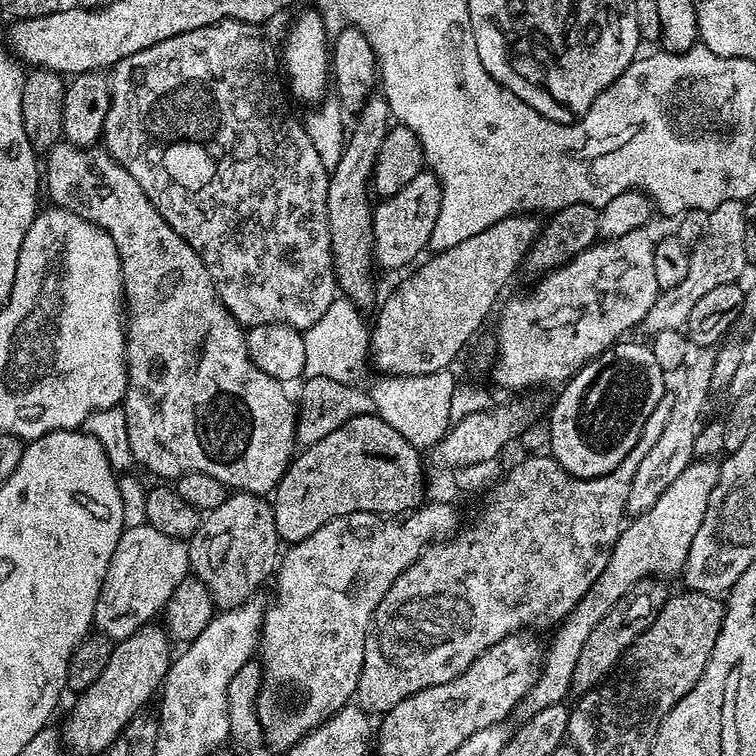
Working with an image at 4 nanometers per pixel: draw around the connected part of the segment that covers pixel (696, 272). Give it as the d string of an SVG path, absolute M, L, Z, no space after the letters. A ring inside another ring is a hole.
M731 200L722 202L722 206L712 209L708 213L706 230L702 238L691 245L690 270L686 278L678 286L663 289L656 297L654 306L646 314L642 331L648 338L655 338L663 332L679 332L687 329L690 310L710 290L718 286L737 283L744 272L744 267L749 267L746 258L746 214L744 213L745 201Z

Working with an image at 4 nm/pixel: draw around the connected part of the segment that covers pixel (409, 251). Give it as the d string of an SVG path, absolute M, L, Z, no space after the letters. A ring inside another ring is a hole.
M431 170L410 178L398 194L381 199L372 209L372 254L375 263L384 268L407 269L413 263L411 260L431 245L441 202L440 179Z

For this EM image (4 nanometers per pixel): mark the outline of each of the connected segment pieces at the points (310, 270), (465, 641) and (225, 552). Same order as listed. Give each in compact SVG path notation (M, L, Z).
M224 20L221 24L211 24L174 38L166 38L130 58L122 58L110 72L112 97L110 110L106 114L106 126L102 137L103 147L123 166L142 186L150 202L166 218L185 242L202 258L208 268L208 278L216 288L216 299L227 308L229 315L241 326L253 324L289 324L292 328L306 329L314 326L326 310L337 299L336 272L332 268L332 251L330 250L330 230L326 214L326 194L330 172L324 168L322 160L314 150L301 117L292 113L288 105L289 93L282 79L282 68L278 63L278 52L263 36L255 24L243 24L240 20Z
M665 394L658 402L658 406L654 406L650 418L646 418L646 426L642 430L638 442L634 442L634 450L630 450L630 454L626 454L626 458L622 458L622 462L618 462L618 466L614 466L614 470L610 470L610 474L602 474L598 478L583 480L577 476L571 476L566 470L562 470L560 463L552 459L551 456L530 455L520 458L524 460L518 461L508 473L505 474L504 472L491 485L490 491L492 493L488 496L488 505L477 514L476 521L466 525L465 528L463 525L459 531L449 535L443 542L429 544L424 549L424 553L396 579L394 586L390 586L390 590L386 590L382 602L378 602L378 610L372 615L372 626L369 628L366 638L366 654L362 658L362 674L358 678L354 697L355 703L369 714L389 712L391 708L398 706L398 702L402 702L402 698L406 698L418 690L438 686L442 682L450 682L450 678L458 678L471 666L474 658L481 656L490 646L502 642L502 638L523 633L525 630L531 629L528 627L538 623L539 620L563 621L576 603L590 590L595 579L602 574L602 570L606 569L607 560L611 556L611 550L615 546L616 539L618 539L622 529L622 523L626 518L630 482L634 482L634 473L638 470L639 464L642 463L642 458L646 458L646 453L653 448L654 442L658 442L658 437L662 435L662 430L666 427L667 420L670 419L672 401L673 397Z
M239 490L228 494L217 509L210 509L203 513L198 530L192 535L191 540L187 541L187 546L191 575L202 581L206 590L212 595L213 605L220 610L242 606L242 602L257 595L259 588L256 587L267 576L269 579L275 573L282 555L282 541L276 529L271 503L264 496L255 496L253 492Z

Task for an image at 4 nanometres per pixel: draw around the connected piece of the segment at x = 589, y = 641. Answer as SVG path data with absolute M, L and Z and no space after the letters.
M660 578L640 580L603 615L602 620L594 626L594 630L587 635L586 642L583 643L582 652L573 672L571 686L573 693L583 694L592 691L607 677L604 675L615 664L619 665L623 661L628 647L652 625L654 618L658 618L658 610L662 610L662 606L668 601L670 589L664 584L667 583Z

